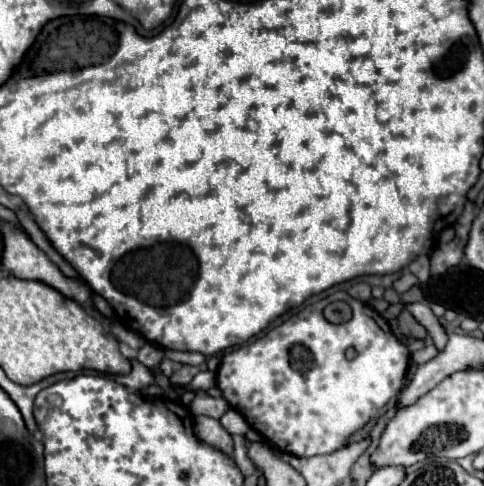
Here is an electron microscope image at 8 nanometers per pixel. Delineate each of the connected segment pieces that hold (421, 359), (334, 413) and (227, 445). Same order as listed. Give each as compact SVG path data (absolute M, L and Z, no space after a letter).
M428 345L428 347L420 349L420 351L414 351L414 353L412 353L412 361L414 361L414 363L418 363L418 365L422 365L422 363L426 363L426 361L434 359L436 355L438 355L436 347L434 347L434 345Z
M340 291L340 299L348 299L352 303L354 315L348 323L328 323L322 317L326 299L320 300L296 313L286 323L274 327L264 337L258 337L254 343L224 355L216 373L224 399L242 413L250 427L254 427L274 447L294 457L330 455L336 449L346 447L348 439L402 391L406 379L410 351L394 337L388 321L376 309L352 299L344 291Z
M202 415L202 417L196 417L196 427L194 427L194 431L196 431L196 435L198 435L204 443L208 443L208 445L224 451L226 455L232 455L232 437L230 437L230 433L220 425L220 421L216 421L216 419L212 419L212 417L204 417L204 415Z

